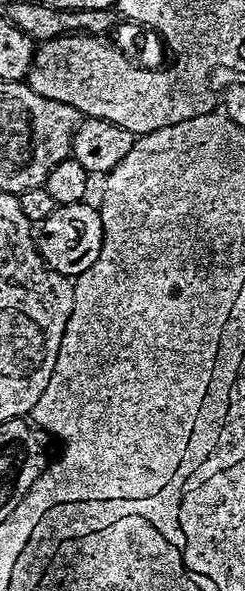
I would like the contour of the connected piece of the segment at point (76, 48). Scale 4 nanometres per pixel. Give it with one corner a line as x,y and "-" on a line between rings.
83,33
60,35
57,39
45,39
36,48
32,67
26,76
27,85
30,89
34,89
34,93
70,105
81,116
104,119
112,123
112,67
104,67
104,63
100,63
100,55
104,55
104,51
109,51
110,48
112,48
112,43
107,38

